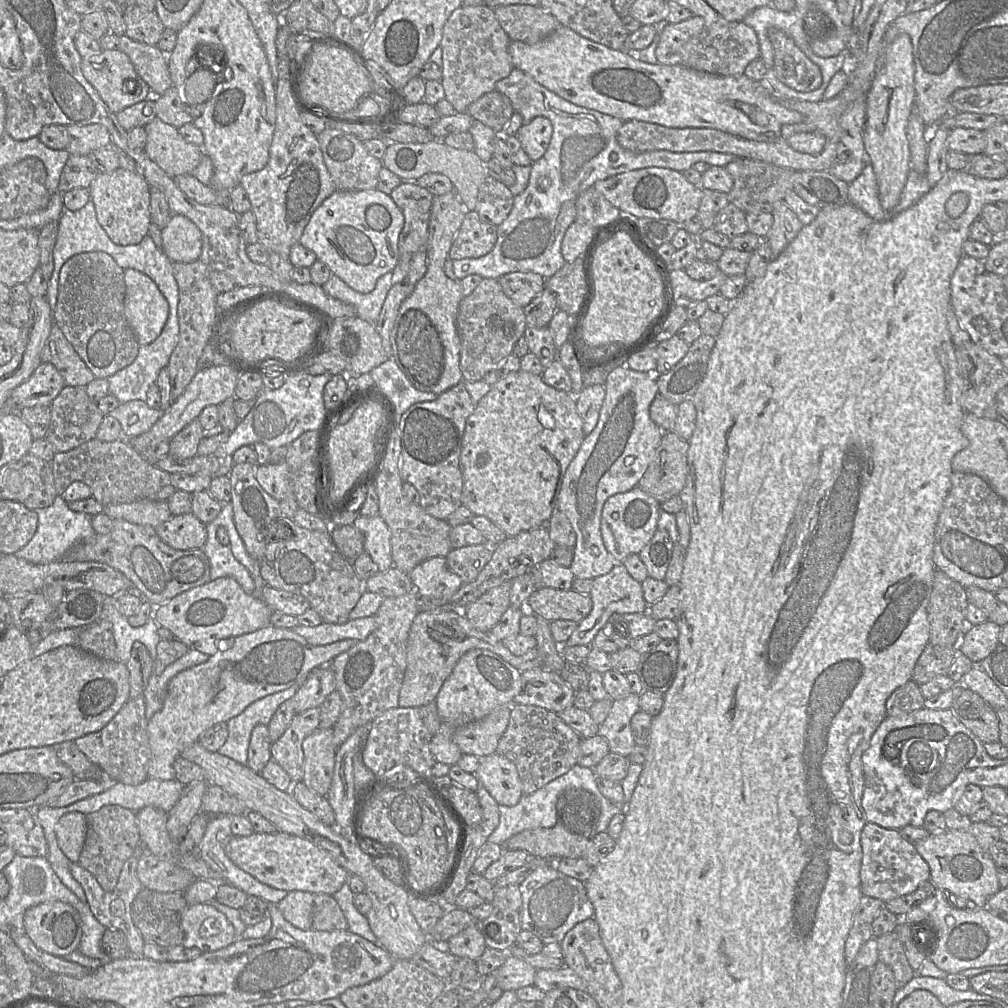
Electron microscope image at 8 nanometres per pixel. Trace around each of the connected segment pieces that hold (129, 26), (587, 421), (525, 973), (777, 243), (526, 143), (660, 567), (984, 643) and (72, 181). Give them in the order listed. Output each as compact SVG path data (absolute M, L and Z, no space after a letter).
M137 4L123 13L123 19L125 36L148 45L157 45L165 29L156 10L150 11Z
M604 385L587 386L575 396L576 409L583 422L583 433L589 435L597 425L600 409L605 398Z
M506 954L505 962L496 970L501 989L517 991L520 988L534 985L537 970L513 955Z
M784 200L776 202L771 213L773 224L764 239L770 247L773 260L797 237L804 225Z
M538 116L523 124L516 137L532 162L539 160L546 152L553 133L553 126L548 118Z
M657 529L638 556L647 569L648 576L664 580L671 560L673 542L665 530Z
M990 620L968 625L959 642L959 653L972 662L985 659L999 644L1000 626Z
M70 155L60 176L58 191L65 193L75 188L88 188L98 173L89 157Z

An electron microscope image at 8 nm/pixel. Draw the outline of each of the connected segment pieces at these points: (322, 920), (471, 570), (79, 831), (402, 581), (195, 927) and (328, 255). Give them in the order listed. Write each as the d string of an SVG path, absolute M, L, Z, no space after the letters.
M314 894L312 929L347 930L347 920L337 901L329 894Z
M477 544L452 549L446 556L447 565L463 584L470 583L491 559L492 548L489 544Z
M79 812L63 815L55 825L58 846L71 863L78 863L86 838L86 816Z
M395 567L385 572L378 572L364 582L364 589L379 594L384 598L402 596L414 591L414 585L408 574Z
M210 904L188 905L182 918L182 946L214 952L233 944L236 933L224 914Z
M368 189L359 191L345 191L336 190L329 197L327 197L320 206L314 211L309 222L307 223L299 242L311 249L317 256L317 259L324 262L331 270L332 274L339 276L349 287L360 293L371 292L376 285L380 276L392 271L399 261L399 235L404 225L404 215L400 208L396 205L389 194L386 194L378 189Z

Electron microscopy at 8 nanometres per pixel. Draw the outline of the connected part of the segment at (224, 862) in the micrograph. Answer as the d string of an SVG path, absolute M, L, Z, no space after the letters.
M210 816L200 842L201 858L221 876L224 883L242 890L247 895L260 897L269 904L278 904L287 895L287 891L261 883L227 857L225 847L233 837L230 829L232 817Z

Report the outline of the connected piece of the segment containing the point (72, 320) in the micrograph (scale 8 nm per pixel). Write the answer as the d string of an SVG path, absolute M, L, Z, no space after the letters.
M84 252L69 258L59 273L53 323L63 332L96 379L108 379L136 359L139 344L124 314L124 270L105 252Z

